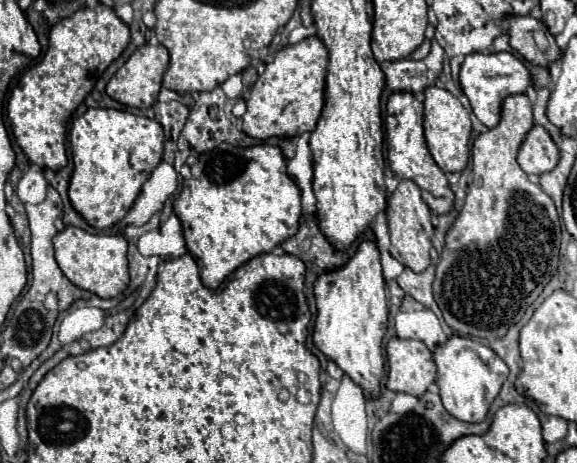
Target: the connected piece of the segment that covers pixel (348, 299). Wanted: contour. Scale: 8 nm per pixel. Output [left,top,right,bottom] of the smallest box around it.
[314,240,388,394]

